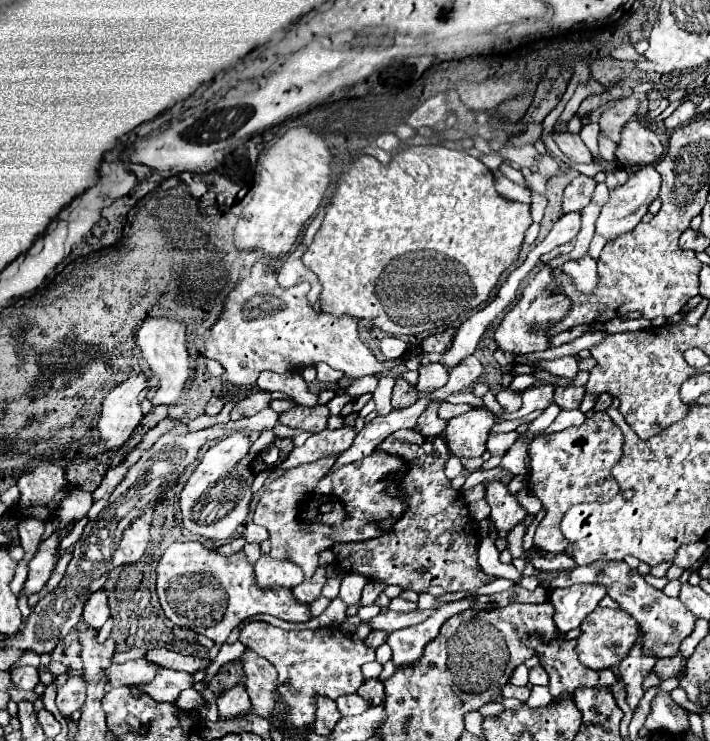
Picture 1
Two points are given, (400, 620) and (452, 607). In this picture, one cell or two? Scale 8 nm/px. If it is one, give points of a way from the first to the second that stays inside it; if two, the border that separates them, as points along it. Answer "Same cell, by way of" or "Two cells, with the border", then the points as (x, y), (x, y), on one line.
Two cells, with the border (388, 634), (399, 629), (409, 628), (411, 625), (417, 625), (417, 623), (422, 623), (434, 613), (436, 608)

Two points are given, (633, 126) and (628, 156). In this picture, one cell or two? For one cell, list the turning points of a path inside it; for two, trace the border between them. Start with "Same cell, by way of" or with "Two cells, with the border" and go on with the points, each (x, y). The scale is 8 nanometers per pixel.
Same cell, by way of (631, 142)

